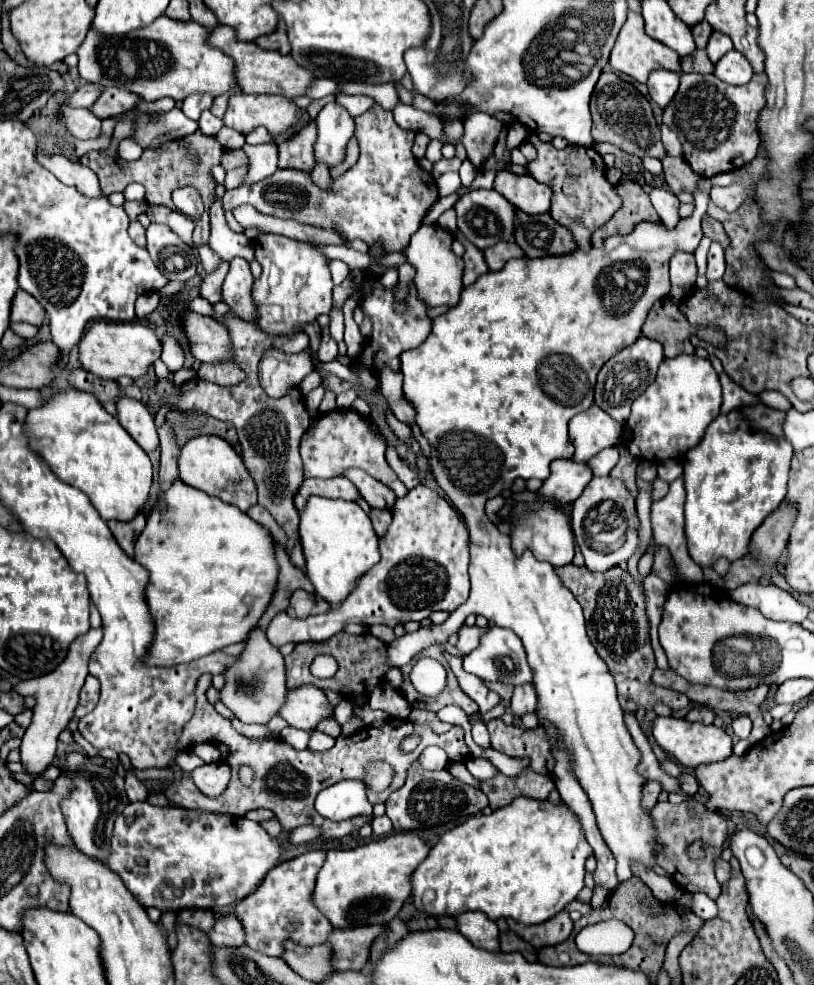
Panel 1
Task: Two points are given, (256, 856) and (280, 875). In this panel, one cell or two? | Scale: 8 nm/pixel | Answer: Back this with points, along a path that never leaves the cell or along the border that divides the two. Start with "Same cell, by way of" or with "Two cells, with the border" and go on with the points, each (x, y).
Two cells, with the border (232, 907), (257, 890), (265, 881), (267, 874), (284, 859)

